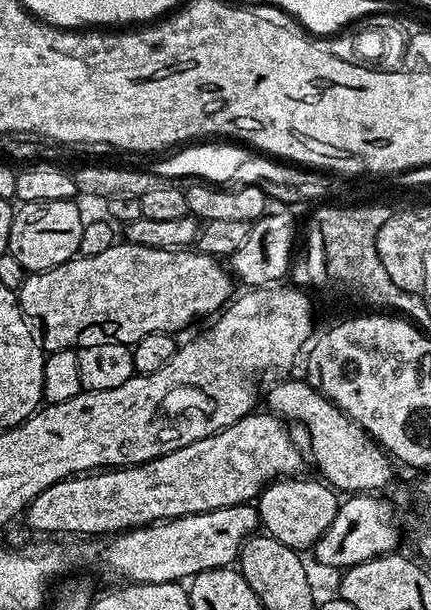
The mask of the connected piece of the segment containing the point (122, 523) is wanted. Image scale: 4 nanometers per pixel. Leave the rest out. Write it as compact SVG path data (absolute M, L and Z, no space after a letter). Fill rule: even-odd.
M254 410L248 416L239 418L239 422L235 422L231 426L227 426L223 430L219 430L215 435L207 438L199 438L195 442L191 442L187 446L183 446L179 450L167 453L166 456L157 456L154 460L146 460L144 464L135 464L132 466L113 466L108 470L94 470L88 474L78 474L70 476L67 480L60 480L51 486L47 486L47 490L43 490L23 513L23 520L26 520L31 527L37 532L78 532L79 535L85 536L81 538L93 538L89 536L101 536L106 534L116 534L131 528L144 528L147 524L155 524L163 520L174 520L180 516L190 516L191 514L203 514L211 510L219 510L227 506L235 506L236 504L248 504L256 501L260 497L263 489L272 482L282 477L296 477L302 470L301 468L301 452L293 445L293 440L289 437L286 421L282 417L268 410Z

